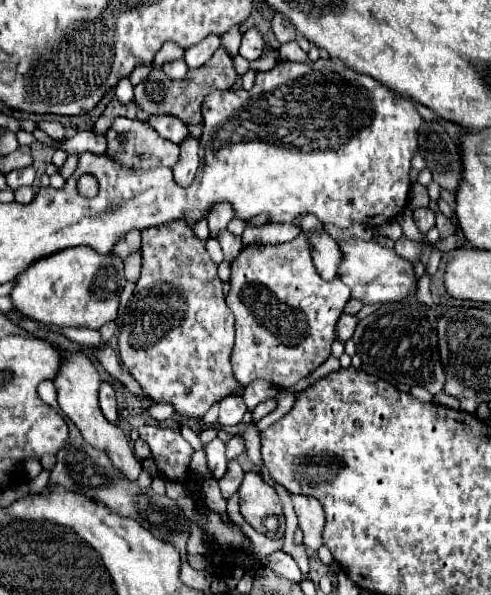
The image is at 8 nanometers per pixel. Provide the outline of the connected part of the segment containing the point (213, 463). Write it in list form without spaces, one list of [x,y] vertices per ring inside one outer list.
[[[216,438],[204,446],[204,452],[206,452],[206,468],[210,470],[214,480],[220,480],[226,472],[226,464],[228,464],[228,460],[224,456],[224,442],[220,438]]]

